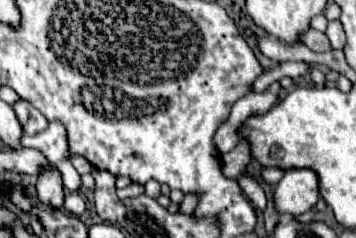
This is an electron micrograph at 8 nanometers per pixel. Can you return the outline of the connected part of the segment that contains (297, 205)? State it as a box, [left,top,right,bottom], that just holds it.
[274,169,320,217]

